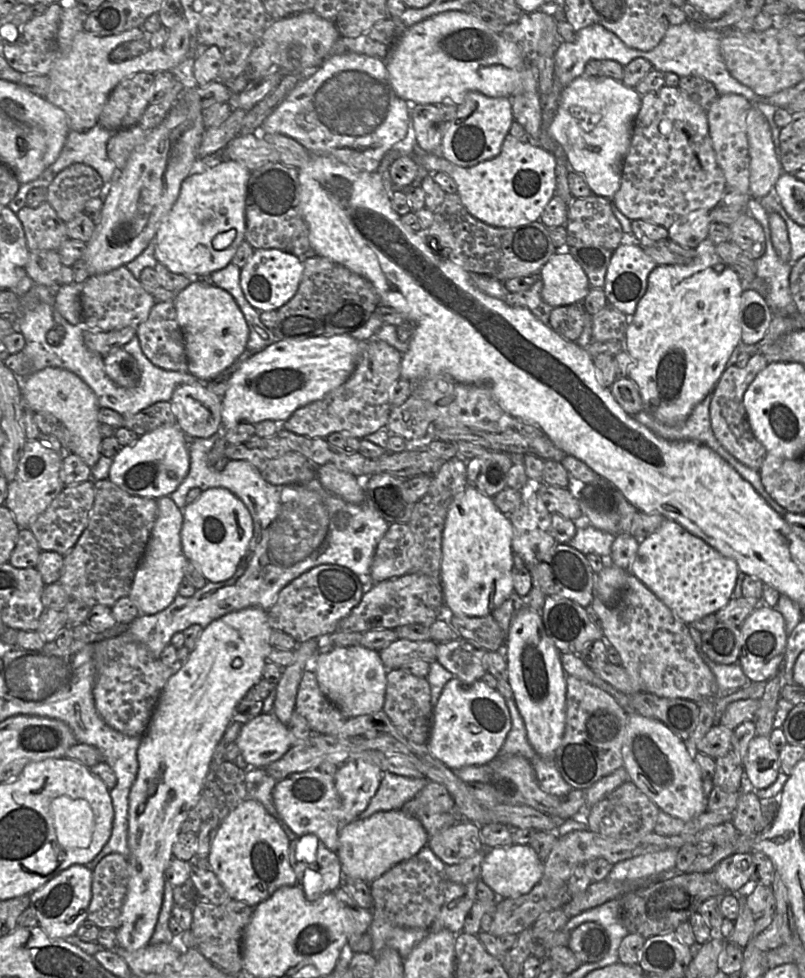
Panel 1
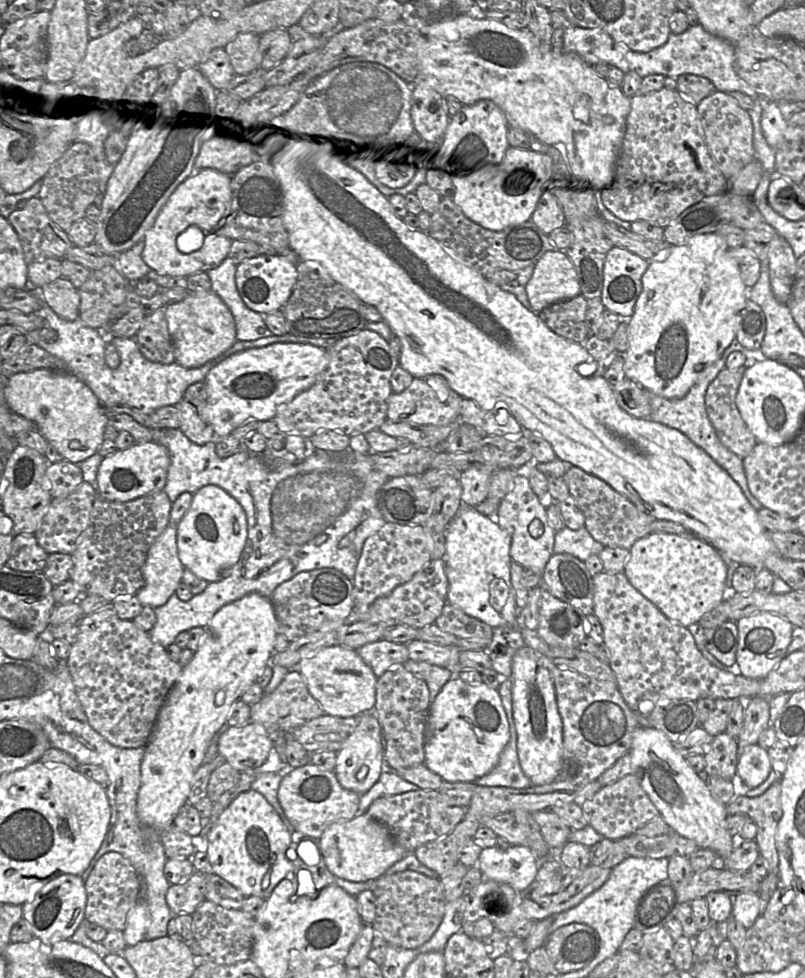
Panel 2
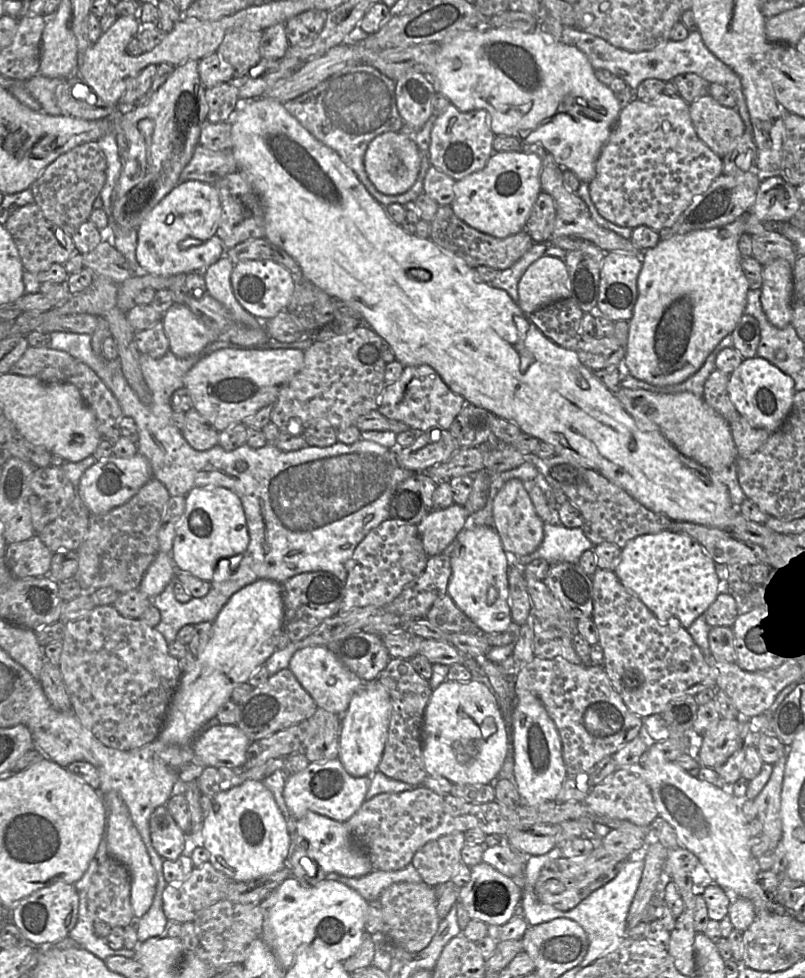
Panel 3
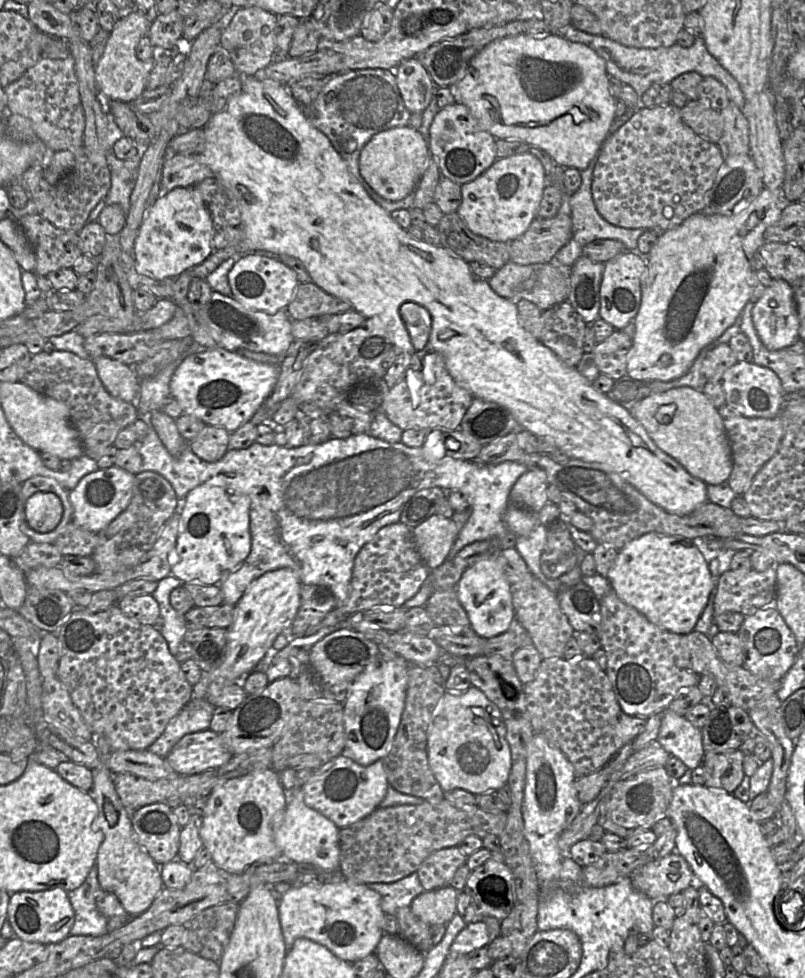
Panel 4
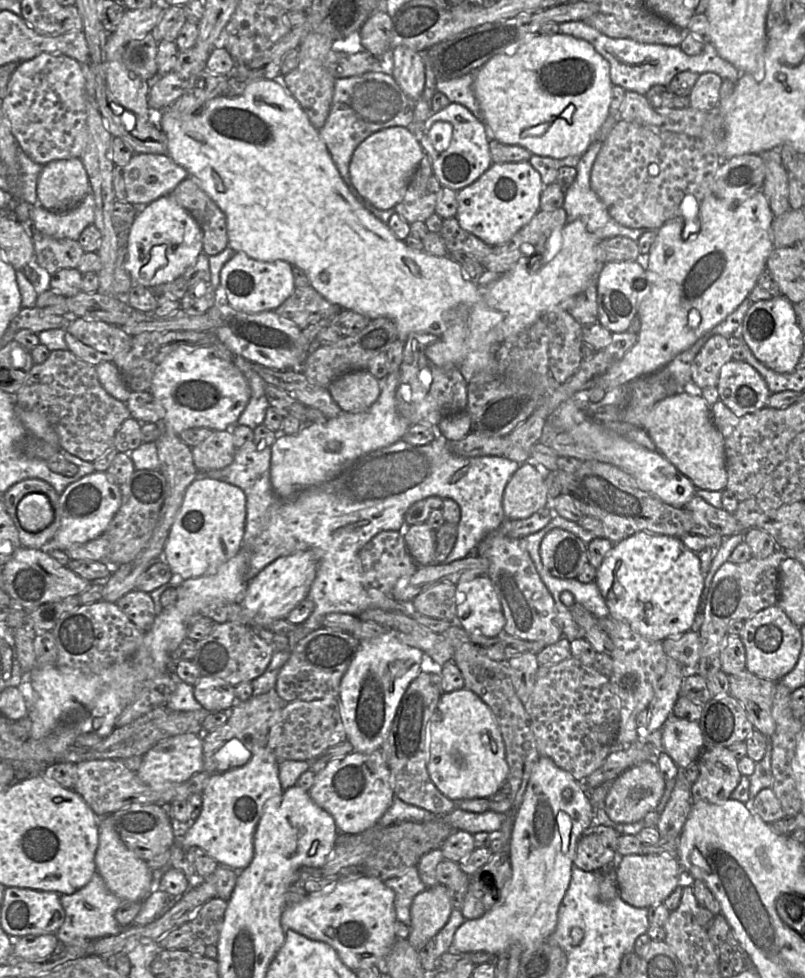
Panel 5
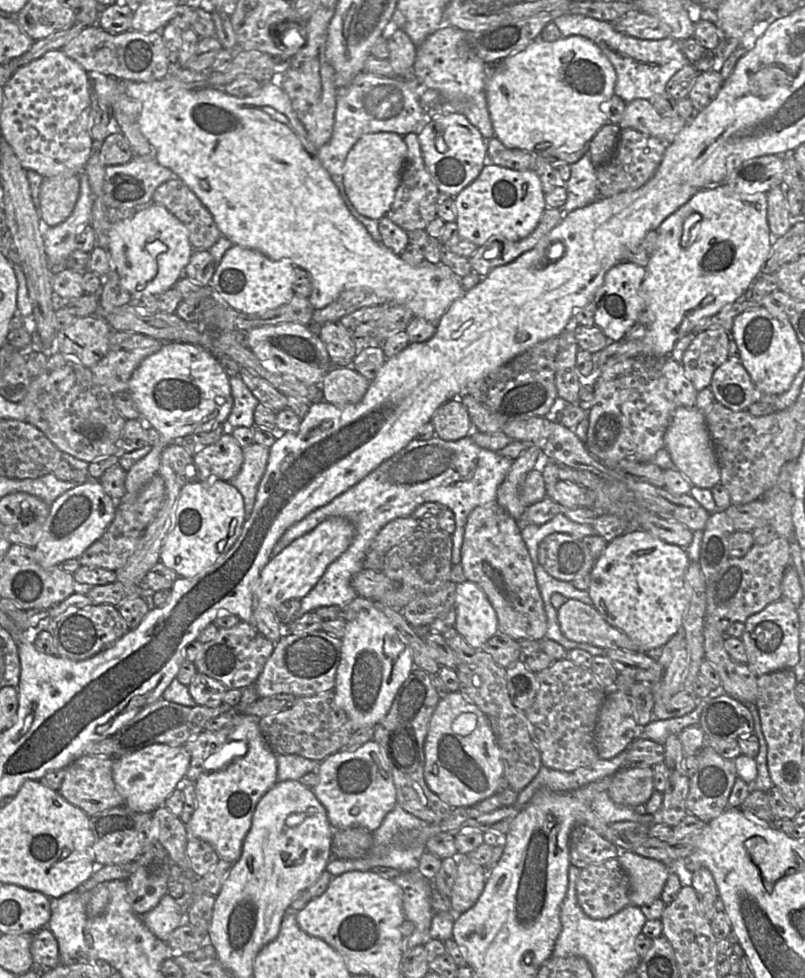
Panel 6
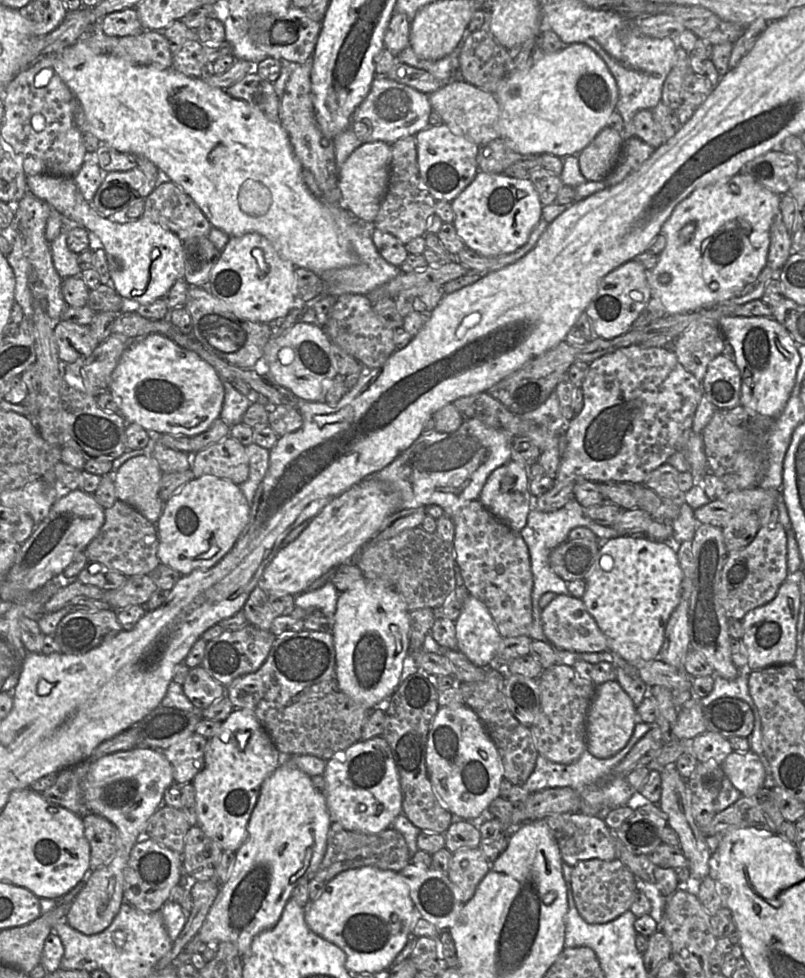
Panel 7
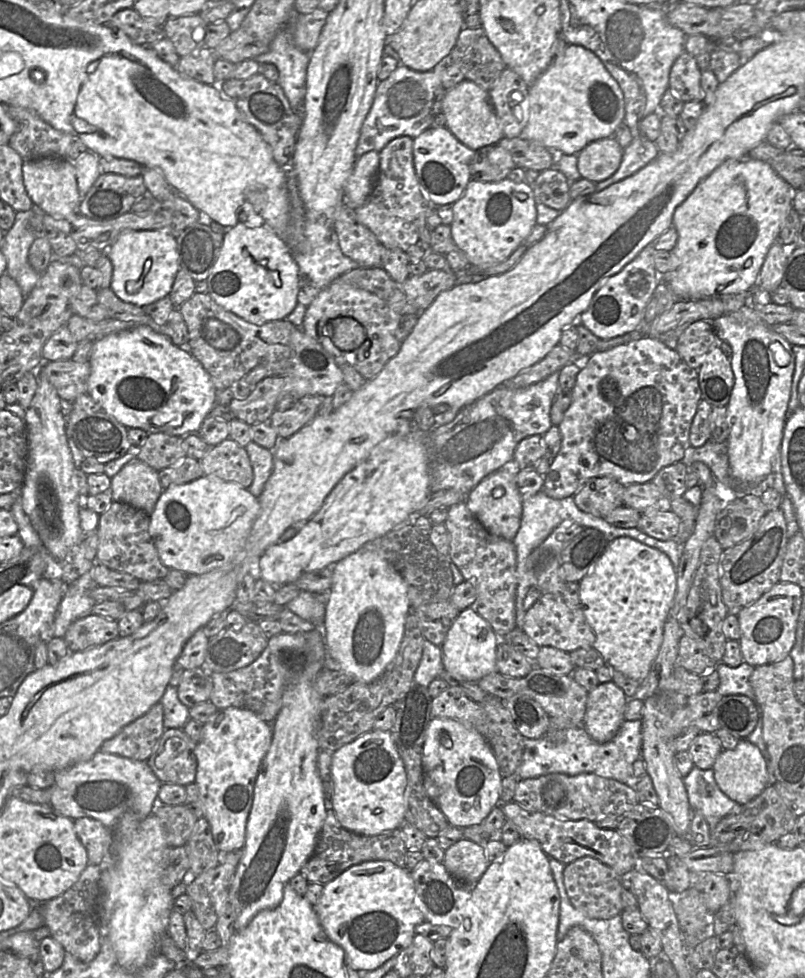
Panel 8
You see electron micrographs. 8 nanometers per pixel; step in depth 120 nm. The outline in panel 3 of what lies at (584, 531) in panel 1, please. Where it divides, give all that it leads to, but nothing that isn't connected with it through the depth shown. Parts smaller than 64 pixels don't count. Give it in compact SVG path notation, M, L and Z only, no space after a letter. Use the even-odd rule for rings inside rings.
M544 524L544 538L540 546L531 554L512 559L523 568L533 560L541 558L550 565L558 562L579 564L581 555L594 544L586 537L581 527L567 528L562 524Z

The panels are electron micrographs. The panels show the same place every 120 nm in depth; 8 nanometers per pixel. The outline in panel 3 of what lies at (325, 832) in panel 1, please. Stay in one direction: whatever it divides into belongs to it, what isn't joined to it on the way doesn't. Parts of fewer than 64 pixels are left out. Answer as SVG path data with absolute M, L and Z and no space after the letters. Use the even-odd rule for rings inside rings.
M338 758L326 762L310 762L303 771L288 775L283 797L291 817L295 820L312 811L339 822L346 822L365 801L370 780L371 776L351 776Z

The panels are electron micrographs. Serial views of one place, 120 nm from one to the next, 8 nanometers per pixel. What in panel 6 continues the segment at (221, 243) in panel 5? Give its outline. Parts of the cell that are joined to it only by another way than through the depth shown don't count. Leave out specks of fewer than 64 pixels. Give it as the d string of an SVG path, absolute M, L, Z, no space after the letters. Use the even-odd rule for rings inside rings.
M180 178L161 184L152 202L164 206L186 226L194 251L209 250L222 236L210 211Z

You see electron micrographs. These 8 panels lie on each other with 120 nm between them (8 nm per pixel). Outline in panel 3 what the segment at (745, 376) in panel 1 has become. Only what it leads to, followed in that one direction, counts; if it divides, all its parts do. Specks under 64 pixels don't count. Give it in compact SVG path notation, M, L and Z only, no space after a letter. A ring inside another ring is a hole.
M715 369L711 372L704 385L704 401L721 414L727 422L740 417L740 413L730 400L727 386L729 375Z

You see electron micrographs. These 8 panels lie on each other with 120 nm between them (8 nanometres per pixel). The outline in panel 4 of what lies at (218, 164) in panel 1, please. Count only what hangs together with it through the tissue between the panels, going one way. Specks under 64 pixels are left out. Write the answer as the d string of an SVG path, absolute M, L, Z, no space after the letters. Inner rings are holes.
M194 186L177 187L157 198L139 228L133 253L136 271L156 280L177 278L212 253L212 219Z

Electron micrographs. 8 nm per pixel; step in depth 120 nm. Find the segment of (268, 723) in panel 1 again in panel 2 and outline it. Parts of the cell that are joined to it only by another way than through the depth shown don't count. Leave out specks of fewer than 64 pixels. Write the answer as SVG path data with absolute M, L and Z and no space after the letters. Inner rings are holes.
M259 723L229 727L219 738L218 753L235 770L255 770L274 748L272 735Z

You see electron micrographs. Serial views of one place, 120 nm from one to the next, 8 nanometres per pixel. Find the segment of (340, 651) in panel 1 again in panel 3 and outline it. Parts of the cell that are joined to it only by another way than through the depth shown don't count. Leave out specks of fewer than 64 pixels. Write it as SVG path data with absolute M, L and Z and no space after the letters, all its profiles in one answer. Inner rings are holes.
M310 646L296 650L291 657L288 669L312 697L317 708L340 716L347 710L353 695L365 683L326 646Z

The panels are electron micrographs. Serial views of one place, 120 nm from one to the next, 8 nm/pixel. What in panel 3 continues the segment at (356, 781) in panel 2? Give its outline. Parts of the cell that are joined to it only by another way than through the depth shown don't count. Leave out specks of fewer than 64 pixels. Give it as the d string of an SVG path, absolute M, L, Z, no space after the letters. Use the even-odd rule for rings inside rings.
M377 680L365 682L353 695L341 716L338 759L353 777L371 776L377 771L388 735L392 704L385 687Z

